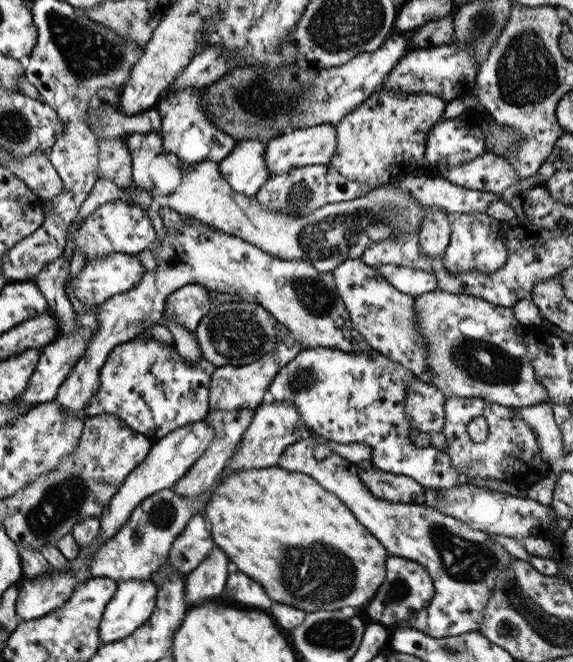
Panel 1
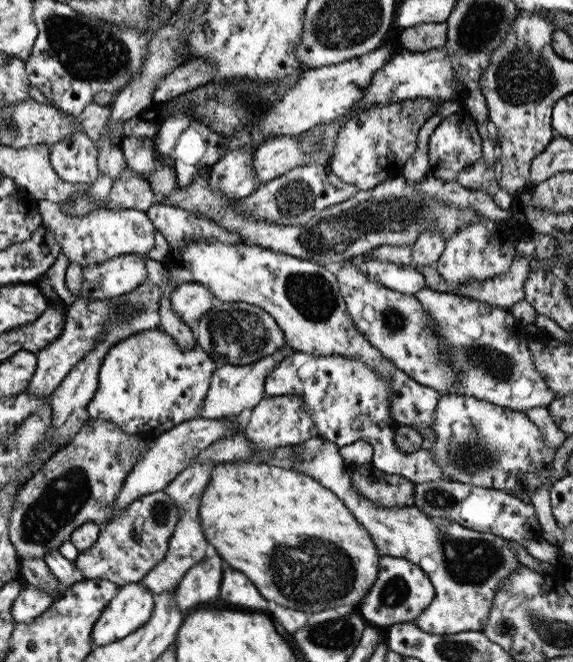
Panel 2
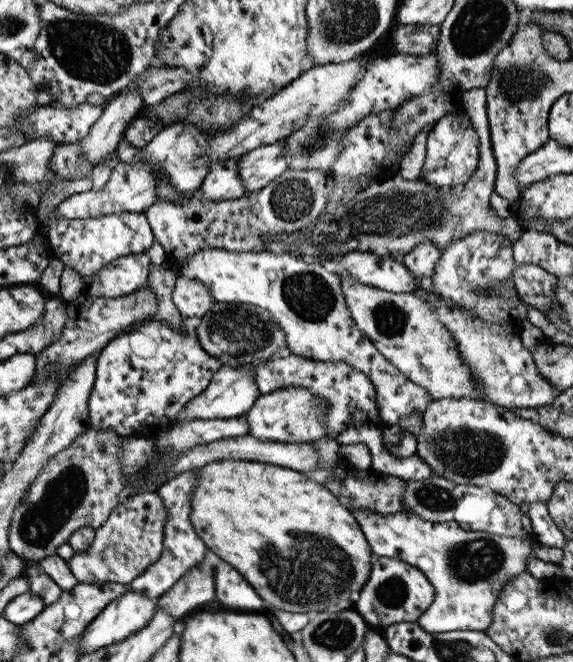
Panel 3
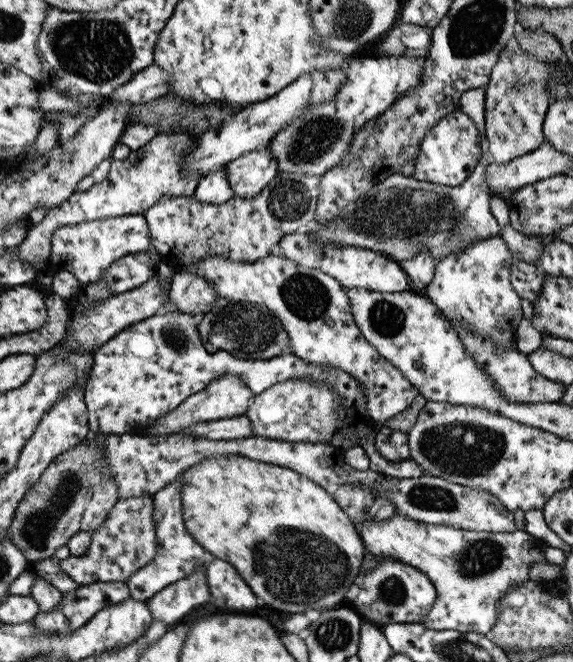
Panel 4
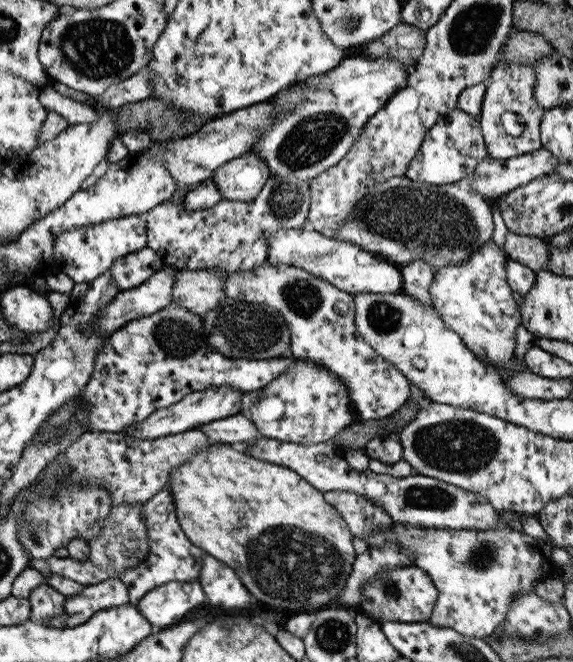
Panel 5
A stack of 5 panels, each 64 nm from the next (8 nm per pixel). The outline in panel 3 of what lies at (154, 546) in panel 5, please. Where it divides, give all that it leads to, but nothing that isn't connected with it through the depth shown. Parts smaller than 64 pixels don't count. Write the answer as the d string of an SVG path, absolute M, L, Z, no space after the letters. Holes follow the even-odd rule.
M191 469L163 482L157 490L165 509L168 510L168 520L163 526L163 550L161 550L161 556L153 564L149 564L144 572L128 585L129 589L149 597L149 600L155 600L167 592L189 569L203 560L207 548L197 533L193 531L193 525L190 522L192 510L189 505L189 494L193 492L195 484L197 484L197 469Z

